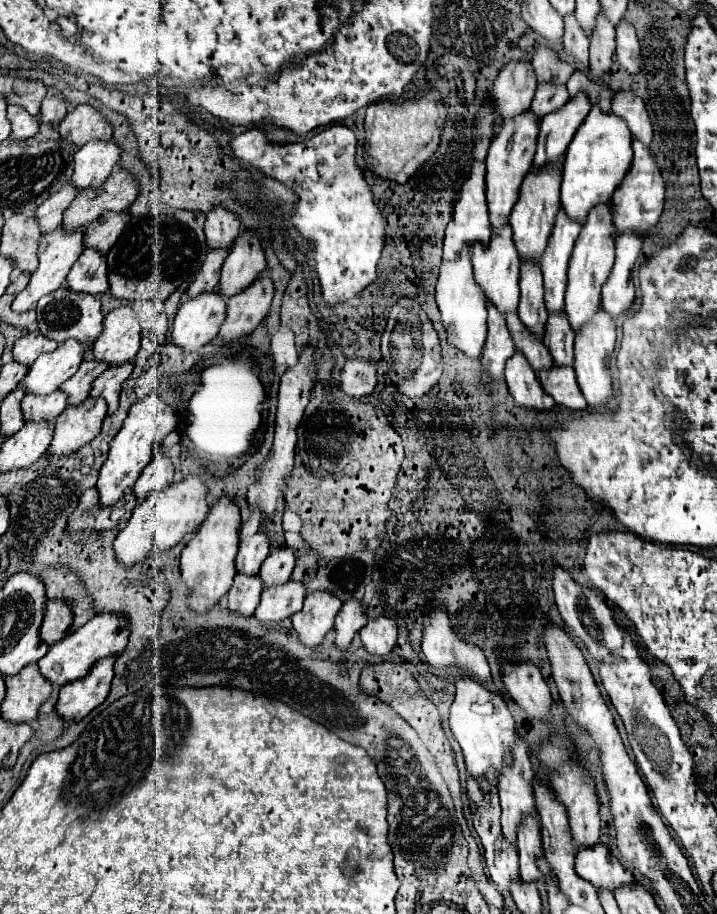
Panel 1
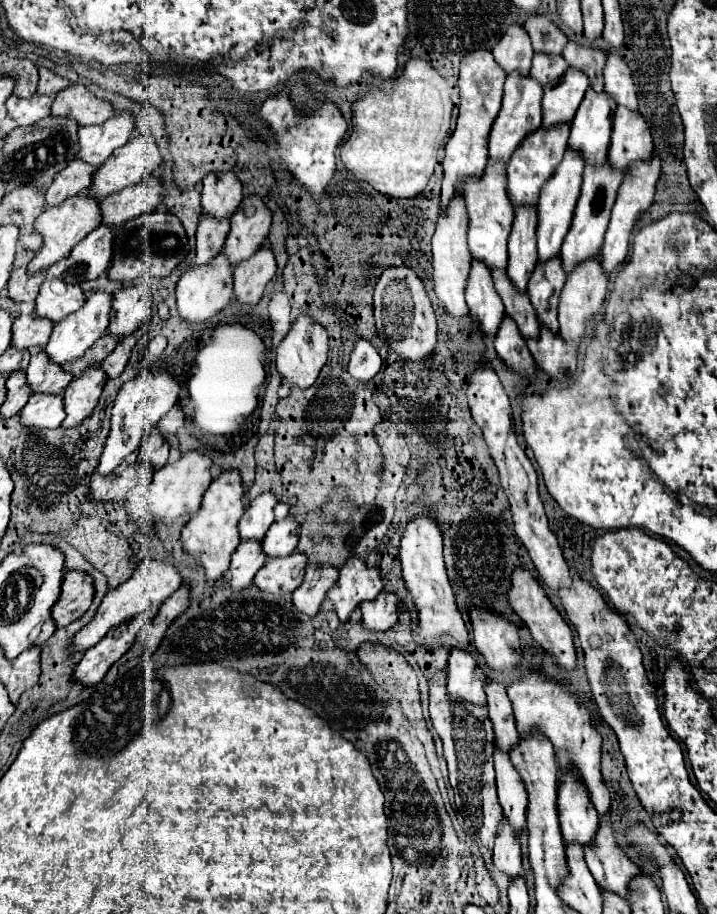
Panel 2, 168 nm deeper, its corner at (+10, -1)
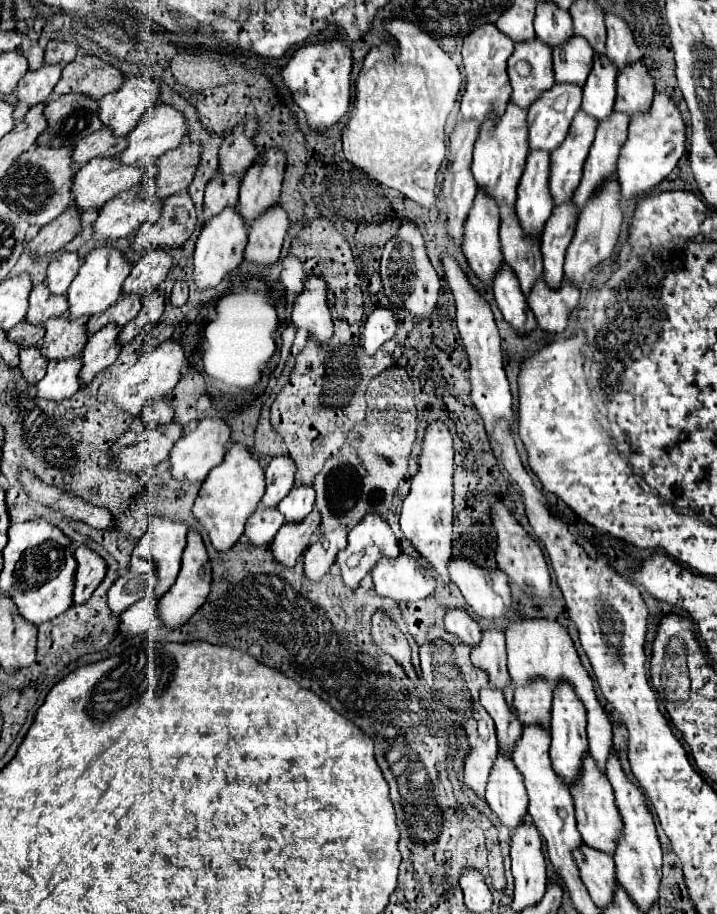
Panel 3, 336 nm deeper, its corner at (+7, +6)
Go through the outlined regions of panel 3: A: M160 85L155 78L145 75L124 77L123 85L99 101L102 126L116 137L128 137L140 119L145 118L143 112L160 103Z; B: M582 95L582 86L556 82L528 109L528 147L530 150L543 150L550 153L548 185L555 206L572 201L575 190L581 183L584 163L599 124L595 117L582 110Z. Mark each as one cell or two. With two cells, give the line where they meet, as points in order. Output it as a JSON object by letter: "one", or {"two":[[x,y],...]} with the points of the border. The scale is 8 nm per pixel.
{"A":"one","B":{"two":[[581,109],[572,118],[562,142],[550,153]]}}

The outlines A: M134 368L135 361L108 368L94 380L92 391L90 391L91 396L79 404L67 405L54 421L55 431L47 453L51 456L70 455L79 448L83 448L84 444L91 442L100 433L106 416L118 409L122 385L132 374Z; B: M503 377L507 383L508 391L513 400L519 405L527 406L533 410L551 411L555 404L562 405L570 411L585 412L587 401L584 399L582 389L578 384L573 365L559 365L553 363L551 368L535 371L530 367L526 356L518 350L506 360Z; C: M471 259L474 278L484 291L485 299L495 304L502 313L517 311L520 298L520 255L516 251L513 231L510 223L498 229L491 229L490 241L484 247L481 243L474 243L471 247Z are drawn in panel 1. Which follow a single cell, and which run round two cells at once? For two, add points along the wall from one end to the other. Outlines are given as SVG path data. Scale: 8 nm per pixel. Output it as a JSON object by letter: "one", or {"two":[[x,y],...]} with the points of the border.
{"A":{"two":[[91,395],[99,396],[105,401],[108,414]]},"B":{"two":[[537,371],[536,374],[541,386],[555,403]]},"C":"one"}

